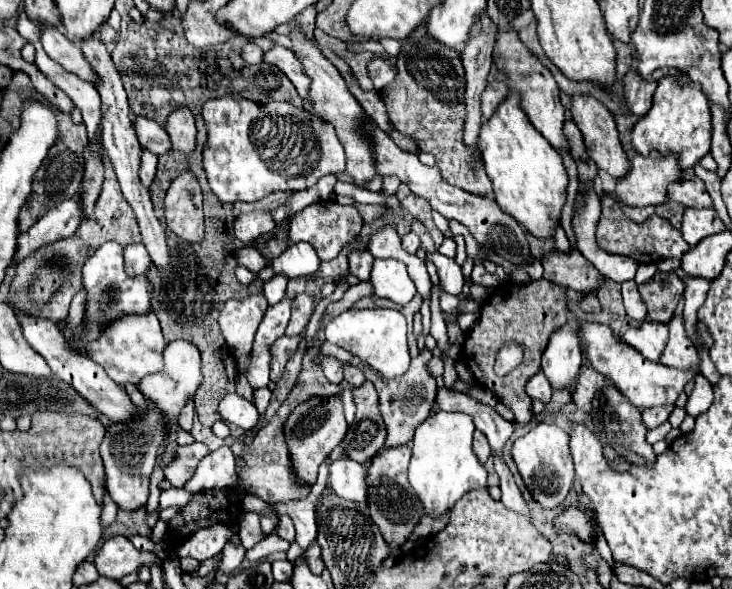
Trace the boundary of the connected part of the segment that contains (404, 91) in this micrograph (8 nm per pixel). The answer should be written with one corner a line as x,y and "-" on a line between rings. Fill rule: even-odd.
420,26
414,30
414,34
410,34
410,38
406,38
402,42
402,50
398,54
398,78
386,86
384,90
380,90
380,98
384,100
386,108
388,108
388,116
394,124
394,128
402,134
410,134
418,140
420,150
422,152
430,152
436,158
436,166
440,168
442,176
446,182
450,182
452,186
458,186
470,194
482,194
488,196
492,192
490,180
486,178
482,166
478,166
480,170
476,174
472,174
468,170
468,156
470,152
466,150
466,146
462,144
462,122
464,122
464,68
460,62
458,52
444,48
440,44
436,44
428,34
426,28

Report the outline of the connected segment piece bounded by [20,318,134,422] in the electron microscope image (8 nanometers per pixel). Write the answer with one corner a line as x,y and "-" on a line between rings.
22,318
20,324
22,324
22,330
24,330
24,338
48,362
52,372
60,380
70,384
78,394
82,394
82,398
86,398
86,402
90,402
96,410
106,414
112,422
126,422
134,414
132,402
130,402
128,394
124,392
124,388
120,384
116,384
112,378
108,378
108,374
102,370
102,366
98,366
90,358
82,358
80,354
72,352
66,346
64,334
58,330
58,326
54,322
40,320
40,318

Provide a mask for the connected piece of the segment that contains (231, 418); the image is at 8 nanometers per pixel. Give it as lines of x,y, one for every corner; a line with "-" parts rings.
236,392
226,394
222,398
222,402
218,404
218,412
226,422
236,424
236,426
240,426
244,430
250,430
250,428
254,428
258,424
256,406
250,400
246,400
240,394
236,394

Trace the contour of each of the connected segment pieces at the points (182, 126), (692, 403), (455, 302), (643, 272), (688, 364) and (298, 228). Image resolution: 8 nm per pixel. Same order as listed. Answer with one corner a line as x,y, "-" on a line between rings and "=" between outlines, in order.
188,108
172,110
164,124
164,130
170,136
172,150
178,150
182,154
192,154
196,142
196,126
194,126
194,116
=
700,374
700,376
696,376
694,378
694,382
696,382
696,386
694,386
694,390
692,390
692,394
688,396
688,402
686,402
686,412
690,414
690,416
700,416
700,414
704,414
708,408
710,408
710,404
712,404
712,384
=
438,285
439,292
440,292
440,306
443,311
448,313
460,315
460,300
457,296
453,296
444,292
441,289
441,286
=
641,264
636,272
636,278
634,278
634,280
636,280
638,284
647,282
648,280
650,280
650,278
652,278
652,276
654,276
656,271
656,264
=
676,314
668,322
668,328
670,328
670,336
668,336
668,344
666,344
666,350
660,358
660,362
669,367
692,370
692,372
700,374
700,356
698,356
696,346
686,336
684,316
=
328,200
328,202
318,202
318,204
310,204
306,206
304,210
296,212
292,218
290,218
290,234
288,234
288,240
270,240
266,244
266,250
264,250
264,258
266,262
270,262
272,258
280,256
290,244
296,244
296,242
310,242
314,246
314,250
318,252
320,260
332,260
338,256
338,252
360,232
362,228
362,218
360,214
356,212
354,206
340,206
338,202
334,200

